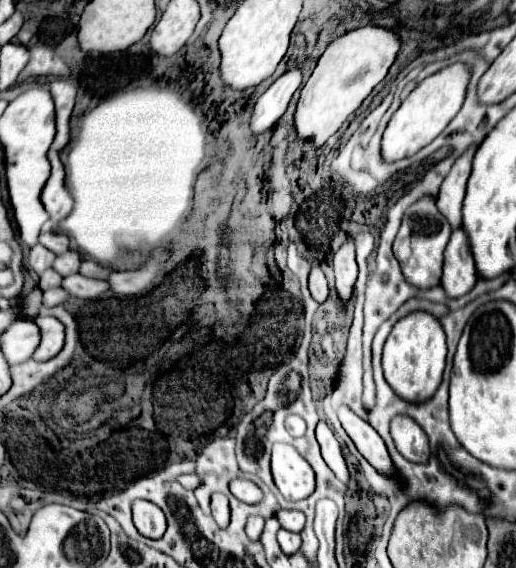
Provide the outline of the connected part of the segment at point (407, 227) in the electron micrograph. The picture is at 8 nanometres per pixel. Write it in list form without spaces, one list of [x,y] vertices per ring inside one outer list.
[[[427,194],[407,208],[403,222],[401,222],[401,228],[399,228],[399,234],[393,244],[393,252],[401,264],[405,278],[413,286],[431,288],[431,286],[439,284],[441,266],[443,266],[443,250],[449,242],[449,236],[451,236],[451,226],[447,224],[447,218],[439,212],[435,196]]]

